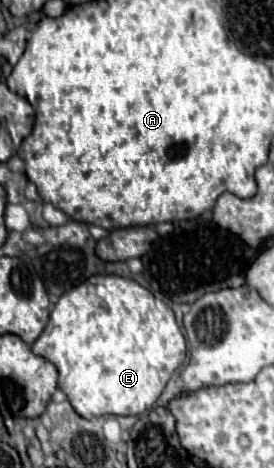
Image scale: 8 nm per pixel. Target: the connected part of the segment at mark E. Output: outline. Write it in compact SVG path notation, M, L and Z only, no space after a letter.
M93 275L61 295L49 315L47 327L33 343L33 353L57 367L59 389L81 417L93 419L101 415L141 415L151 409L175 369L185 361L187 341L175 321L173 309L161 299L155 299L137 281L119 275Z

